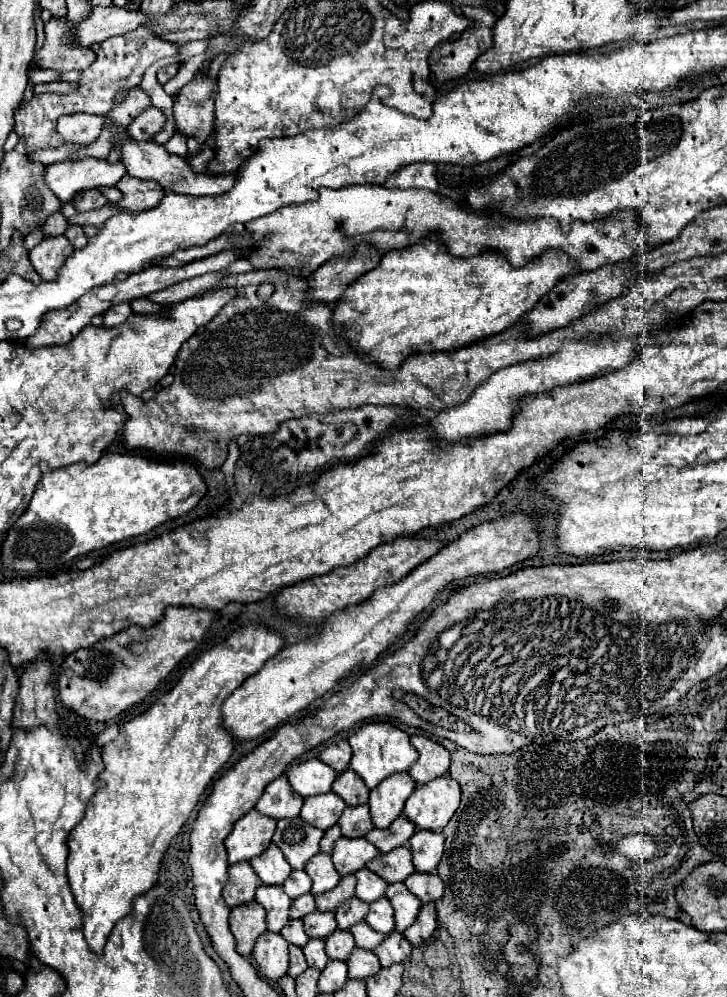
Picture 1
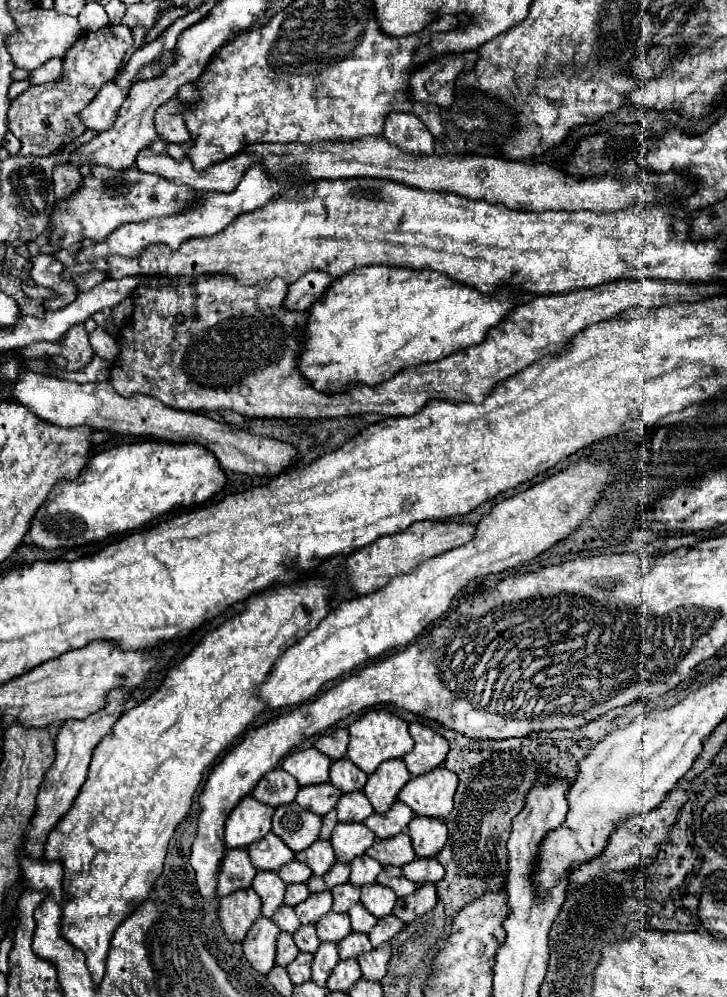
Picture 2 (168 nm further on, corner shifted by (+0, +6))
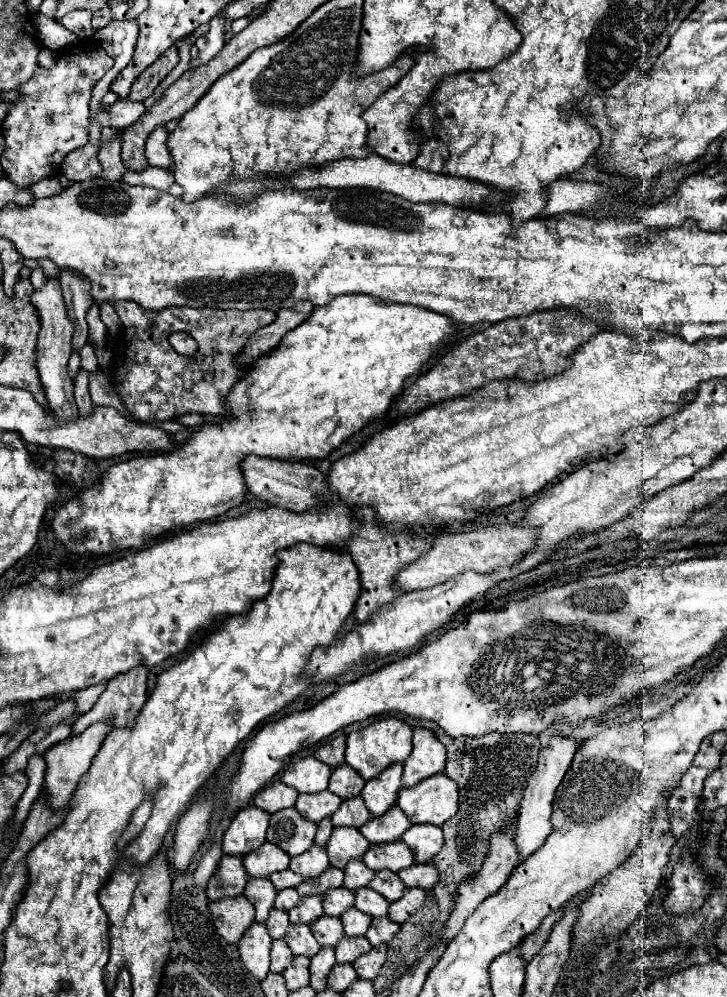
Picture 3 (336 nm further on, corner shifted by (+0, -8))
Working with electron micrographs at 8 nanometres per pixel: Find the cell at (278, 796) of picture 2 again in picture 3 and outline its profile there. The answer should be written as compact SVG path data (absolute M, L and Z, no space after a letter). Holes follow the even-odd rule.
M274 781L254 795L254 805L258 805L268 813L274 813L286 807L294 807L296 797L298 797L298 791L294 787L288 787L282 781Z

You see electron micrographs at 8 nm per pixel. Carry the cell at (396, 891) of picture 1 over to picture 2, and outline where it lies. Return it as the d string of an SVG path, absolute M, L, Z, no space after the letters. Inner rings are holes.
M384 867L380 871L378 883L384 887L390 887L398 897L406 897L406 895L412 895L416 891L416 885L404 877L400 867Z

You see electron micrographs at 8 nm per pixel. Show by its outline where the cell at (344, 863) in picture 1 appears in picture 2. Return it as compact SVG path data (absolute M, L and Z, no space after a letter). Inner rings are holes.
M338 823L332 831L332 847L336 853L336 861L352 863L352 859L366 853L366 849L374 843L376 835L366 829L362 823Z

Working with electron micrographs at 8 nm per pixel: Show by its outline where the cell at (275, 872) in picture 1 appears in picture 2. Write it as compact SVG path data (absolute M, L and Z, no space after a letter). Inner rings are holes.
M268 833L260 841L252 843L248 847L248 853L250 853L252 865L258 871L278 871L280 867L284 867L294 859L294 853L274 833Z

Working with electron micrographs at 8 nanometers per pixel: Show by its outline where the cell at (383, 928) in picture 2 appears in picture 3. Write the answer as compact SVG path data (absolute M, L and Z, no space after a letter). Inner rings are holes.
M388 917L384 919L372 919L372 927L368 927L368 941L372 943L372 947L380 945L380 943L388 943L396 931L400 929L398 923L392 923Z

